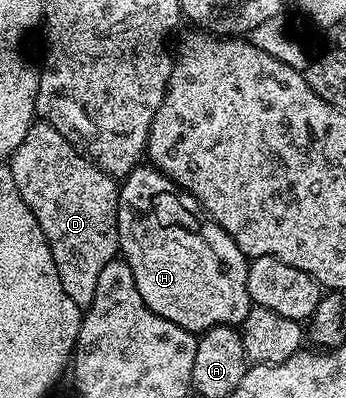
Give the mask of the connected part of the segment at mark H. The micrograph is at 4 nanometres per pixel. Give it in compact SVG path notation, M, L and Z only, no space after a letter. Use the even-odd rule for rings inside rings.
M138 165L130 174L123 176L119 184L119 195L117 197L117 241L119 243L119 254L124 262L130 265L130 273L134 273L134 285L138 285L138 293L142 293L142 301L155 315L166 317L166 321L174 321L182 329L193 333L203 333L211 327L236 327L243 324L248 316L248 311L254 306L250 293L248 292L248 264L249 256L238 249L238 245L226 233L226 229L219 227L210 216L202 209L202 205L193 195L183 191L173 179L168 179L160 171L151 165Z

